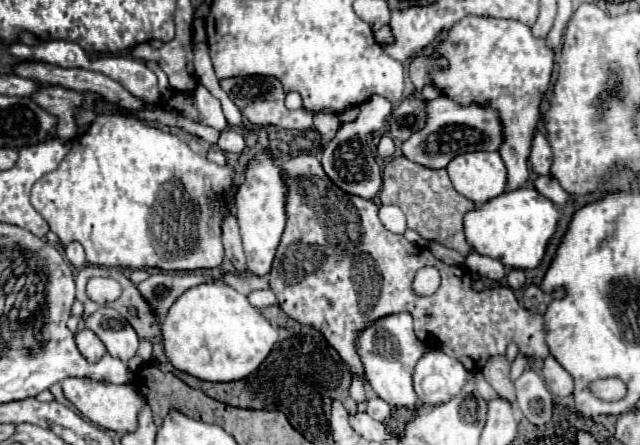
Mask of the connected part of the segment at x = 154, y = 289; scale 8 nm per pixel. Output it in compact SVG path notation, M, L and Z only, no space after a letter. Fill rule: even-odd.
M158 272L140 282L136 288L142 294L142 298L148 302L152 314L162 320L168 314L168 308L174 304L174 300L186 292L188 288L206 282L208 278L202 274L168 274L168 272Z

